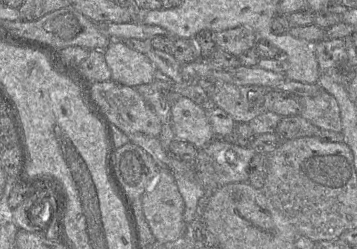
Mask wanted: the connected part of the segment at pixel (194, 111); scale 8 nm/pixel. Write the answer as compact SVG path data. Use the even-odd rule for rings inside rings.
M181 96L171 105L171 126L175 138L203 149L214 138L207 112L189 98Z

